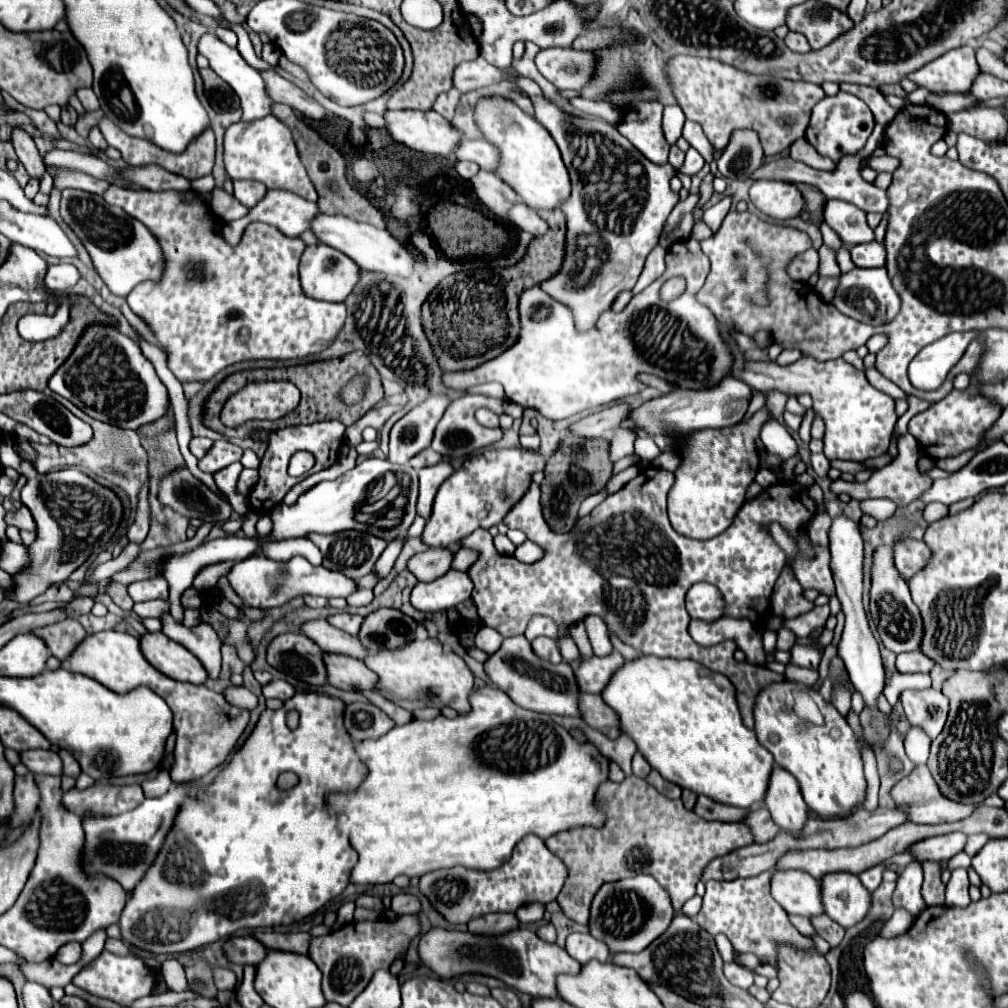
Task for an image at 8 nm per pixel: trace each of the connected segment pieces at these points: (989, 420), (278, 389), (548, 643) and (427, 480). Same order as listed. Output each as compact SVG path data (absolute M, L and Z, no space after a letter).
M969 386L967 390L961 390L961 392L953 390L947 398L933 404L929 410L913 416L909 422L909 432L923 446L925 456L937 460L937 458L961 454L963 450L975 448L979 444L981 434L989 430L989 426L999 418L999 414L1001 414L999 406L985 402L985 398L979 398L979 392Z
M257 382L233 394L223 412L221 422L237 428L247 420L277 420L293 412L299 404L299 390L291 382Z
M543 636L541 638L535 638L533 640L533 652L539 658L543 658L543 660L547 660L551 664L563 662L563 656L559 652L559 646L557 646L557 642L553 642L553 638L543 638Z
M439 462L437 466L423 468L419 472L419 500L417 500L417 514L423 518L431 516L433 498L439 490L439 486L453 474L453 468L449 462Z

